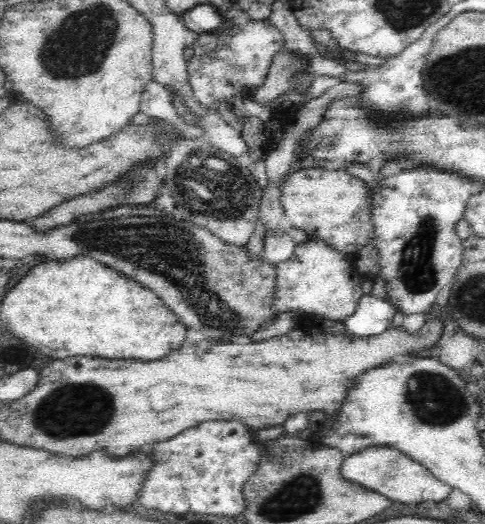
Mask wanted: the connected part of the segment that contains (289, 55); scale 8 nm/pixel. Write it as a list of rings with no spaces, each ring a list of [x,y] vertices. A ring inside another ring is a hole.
[[[282,46],[273,56],[262,85],[252,94],[253,100],[262,106],[269,105],[275,98],[290,92],[298,79],[310,74],[311,61],[308,56],[298,54]]]

